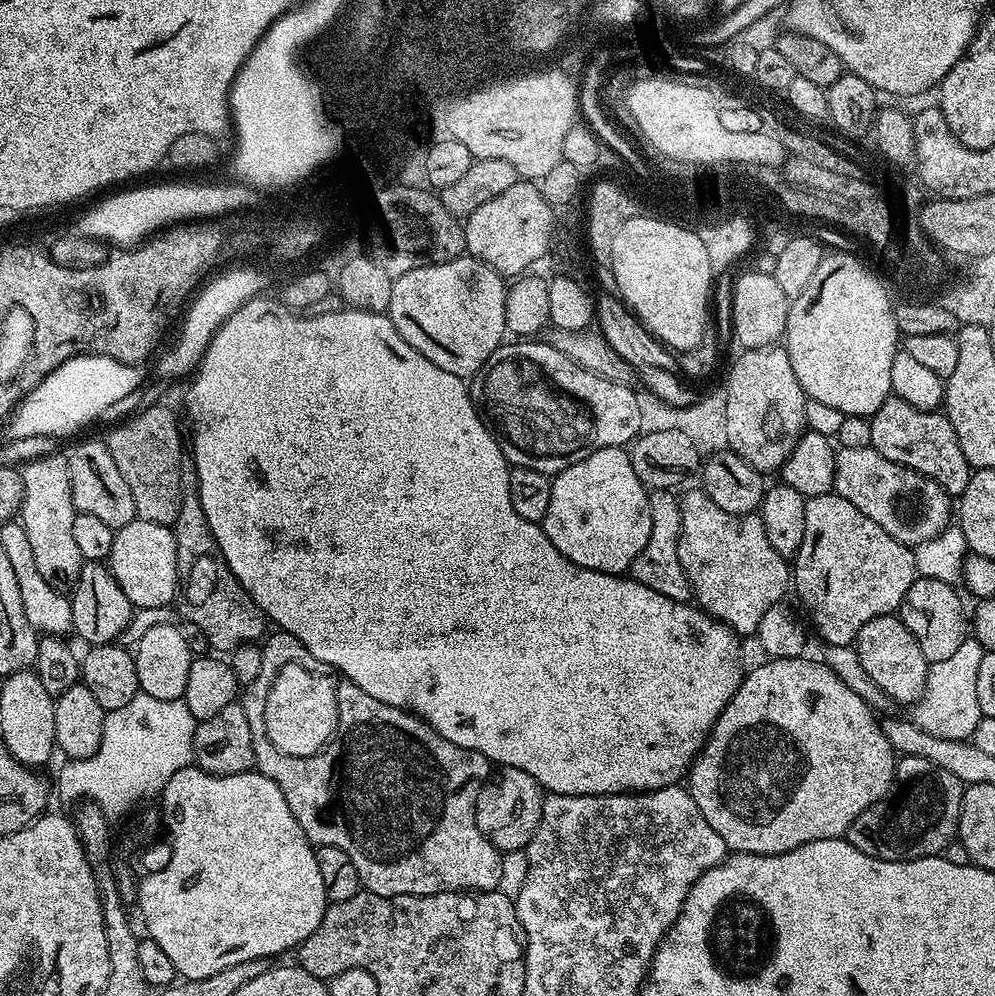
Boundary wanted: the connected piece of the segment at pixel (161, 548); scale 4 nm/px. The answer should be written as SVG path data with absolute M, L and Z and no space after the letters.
M139 518L115 529L110 557L112 576L122 586L126 598L136 608L162 608L178 596L180 575L176 569L176 533L167 524L155 524Z

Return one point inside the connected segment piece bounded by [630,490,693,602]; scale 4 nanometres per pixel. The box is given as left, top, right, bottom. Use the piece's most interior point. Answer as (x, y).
(659, 567)

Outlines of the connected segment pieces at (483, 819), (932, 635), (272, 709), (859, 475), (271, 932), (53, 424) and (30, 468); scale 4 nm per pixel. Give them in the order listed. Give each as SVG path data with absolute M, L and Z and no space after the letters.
M501 767L478 794L476 821L484 837L501 853L519 852L527 849L538 830L544 798L540 784L530 774L521 768Z
M920 576L912 583L910 590L906 590L906 598L898 609L900 621L906 626L906 630L910 630L910 634L914 634L922 654L932 664L942 662L942 658L950 658L950 654L954 654L954 650L958 650L958 646L962 646L962 642L970 636L970 624L966 619L966 612L964 616L964 604L956 591L957 589L951 584Z
M314 658L304 660L304 664L300 664L300 660L284 660L284 664L269 676L263 725L270 742L279 744L281 751L312 758L314 754L324 756L335 744L336 730L344 716L339 715L340 696L332 690L330 676L333 674L328 664Z
M873 447L840 448L836 452L834 492L858 506L866 518L874 518L898 543L909 546L922 544L944 531L950 524L948 515L954 512L953 501L938 482L912 468L890 462L890 458L878 454Z
M189 766L170 777L162 789L163 796L165 805L172 804L176 807L176 812L169 812L171 816L176 816L176 820L172 820L172 825L168 827L176 828L176 833L170 837L172 853L170 862L166 865L168 872L148 872L140 884L140 912L148 927L147 935L158 942L158 946L162 946L162 951L169 956L170 962L174 962L177 973L183 979L206 978L210 974L218 974L218 970L226 970L226 966L238 966L238 962L268 960L279 952L288 952L291 948L293 951L306 938L310 938L314 930L318 930L330 901L322 882L322 870L318 870L317 849L306 838L302 826L298 826L294 814L290 814L290 806L286 806L286 798L282 798L282 790L278 790L273 780L255 770L236 772L232 776L212 776L200 768Z
M71 356L25 395L11 415L8 436L11 439L36 435L68 436L101 419L116 402L139 393L142 388L140 370L135 364L123 364L109 356Z
M67 455L40 456L27 461L19 471L24 480L24 501L18 511L18 520L26 530L26 538L30 538L30 550L34 550L34 562L37 563L42 578L46 578L50 586L71 590L76 587L80 567L86 561L82 558L82 554L78 554L78 546L74 542L74 518L77 510L72 505Z

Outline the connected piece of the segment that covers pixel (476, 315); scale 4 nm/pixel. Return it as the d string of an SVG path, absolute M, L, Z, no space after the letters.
M462 255L457 260L450 262L442 262L441 264L431 264L430 266L422 266L410 270L406 274L395 277L392 282L392 293L390 294L390 302L386 309L386 315L392 324L398 330L398 334L402 334L402 338L406 338L406 342L410 342L410 346L414 346L414 350L418 350L418 354L422 354L426 358L430 358L430 362L434 362L434 366L442 366L442 370L446 370L450 374L461 378L469 378L481 371L487 365L488 360L494 354L494 350L500 347L506 336L504 326L504 293L506 291L505 277L495 272L488 264L483 264L477 260L475 256Z

